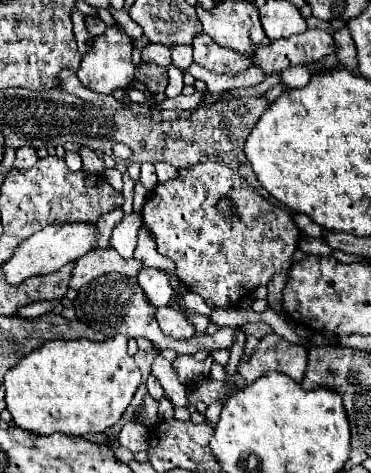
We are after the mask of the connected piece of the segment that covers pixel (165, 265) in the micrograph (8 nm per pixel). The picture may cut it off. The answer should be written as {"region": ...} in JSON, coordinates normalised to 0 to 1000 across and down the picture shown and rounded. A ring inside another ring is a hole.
{"region":[[[380,476],[375,497],[369,497],[369,526],[358,539],[369,552],[380,552],[391,564],[423,564],[423,569],[450,569],[461,577],[472,577],[472,556],[456,543],[439,543],[423,522],[412,501],[402,497],[396,480]]]}

